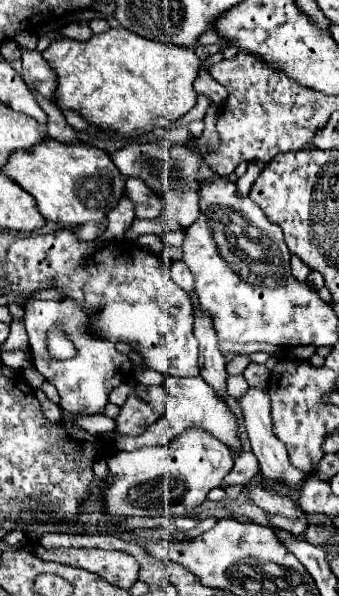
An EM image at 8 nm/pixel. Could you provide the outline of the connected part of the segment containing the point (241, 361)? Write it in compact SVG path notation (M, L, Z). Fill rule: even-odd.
M238 354L232 362L226 364L226 370L228 370L228 374L242 374L248 364L250 364L250 356L248 354Z

